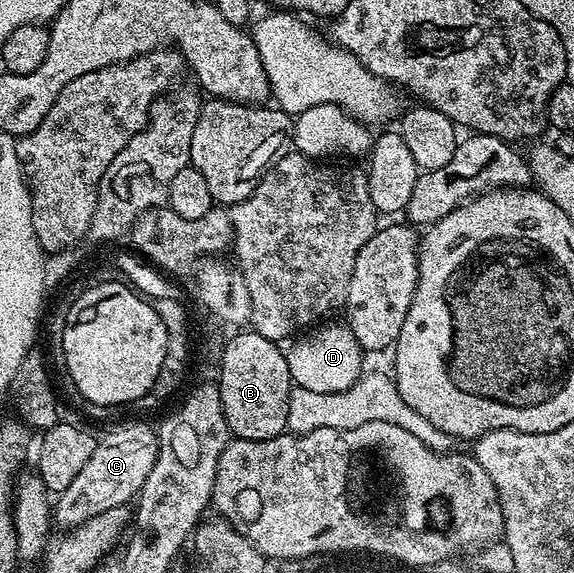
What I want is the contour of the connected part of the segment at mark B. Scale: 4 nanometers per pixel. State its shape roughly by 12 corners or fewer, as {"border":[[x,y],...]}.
{"border":[[254,330],[224,343],[217,383],[237,440],[288,431],[287,353]]}

